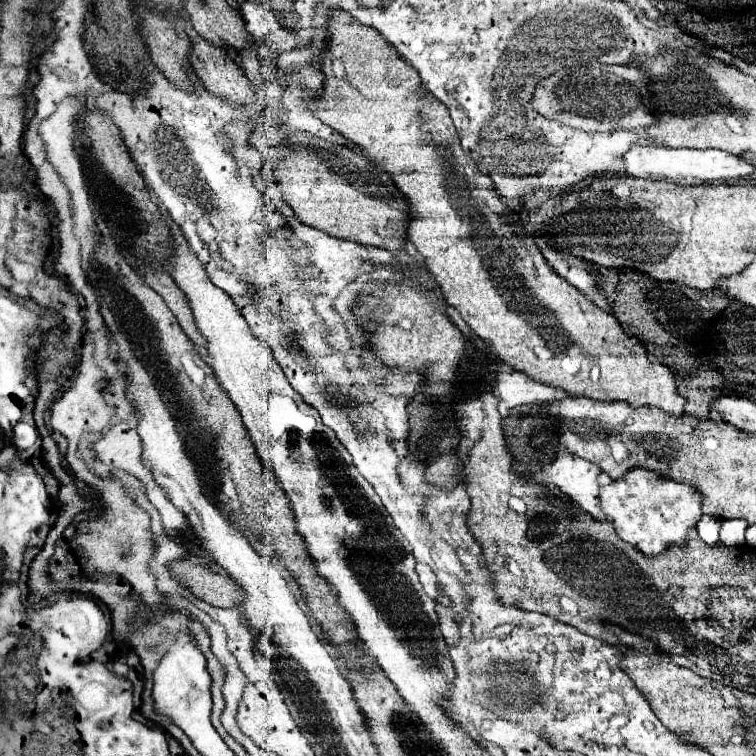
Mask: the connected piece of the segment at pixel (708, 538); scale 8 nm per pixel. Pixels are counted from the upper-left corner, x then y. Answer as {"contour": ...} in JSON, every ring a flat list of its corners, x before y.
{"contour":[[702,515,700,521,698,521,698,525,696,525,696,529,698,529,698,535,700,535,706,543,716,543,716,541,718,541,720,523,718,523,714,517]]}

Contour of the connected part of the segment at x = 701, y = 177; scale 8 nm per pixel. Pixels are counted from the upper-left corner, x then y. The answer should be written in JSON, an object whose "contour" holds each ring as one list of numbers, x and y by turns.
{"contour":[[634,147,626,155,626,171,634,177,656,177,656,179,688,179,688,181,728,181,748,177,754,167,742,157,724,153,720,149,672,149,672,147]]}

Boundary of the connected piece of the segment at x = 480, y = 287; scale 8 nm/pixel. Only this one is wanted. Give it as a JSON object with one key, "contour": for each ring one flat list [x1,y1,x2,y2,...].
{"contour":[[338,7,332,9,332,41,322,55,326,93,316,101,308,101,308,105,320,121,358,145,376,167,390,173,396,187,408,197,412,209,410,241,426,259,448,305,458,309,468,327,492,345,496,357,512,369,524,371,530,379,580,397,628,401,632,407,652,405,666,413,680,415,684,411,684,399,676,393,670,369,660,363,650,363,644,345,628,337,614,315,598,309,578,289,558,277,532,239,516,239,522,227,512,223,516,221,514,213,496,193,490,177,482,175,476,163,462,151,446,105,422,87,418,73,404,65,400,55,388,47,374,29,352,21,350,15]]}

